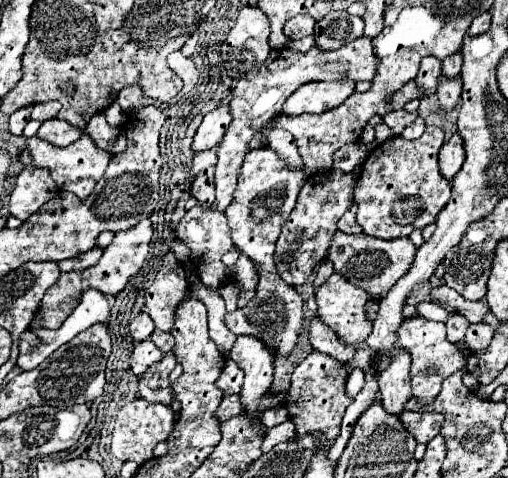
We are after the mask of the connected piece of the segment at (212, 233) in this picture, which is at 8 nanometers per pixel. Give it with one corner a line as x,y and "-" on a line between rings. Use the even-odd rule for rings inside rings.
194,206
190,208
184,218
180,220
178,228
176,228
176,236
178,240
182,240
188,248
190,248
190,258
194,260
196,268
198,268
198,274
200,274
200,280
202,284
208,288
208,290
216,290
224,280
226,280
226,266
220,262
220,258
234,248
234,242
230,238
230,228
226,224
226,216
224,212
218,212
216,208
200,208
200,206

